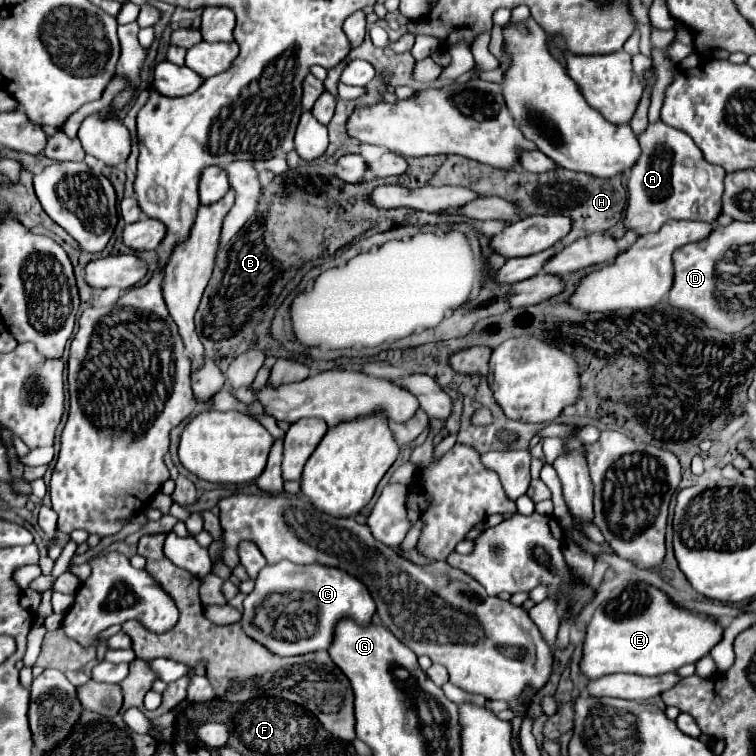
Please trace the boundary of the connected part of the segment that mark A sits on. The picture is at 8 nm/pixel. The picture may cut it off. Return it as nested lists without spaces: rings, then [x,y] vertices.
[[[662,120],[648,124],[646,130],[638,136],[642,156],[638,164],[634,164],[630,178],[628,178],[628,208],[624,224],[628,230],[642,234],[658,232],[666,220],[700,220],[700,222],[714,222],[720,216],[720,202],[724,192],[724,168],[714,166],[702,158],[700,148],[686,136],[686,132],[678,132],[678,128],[670,128]]]

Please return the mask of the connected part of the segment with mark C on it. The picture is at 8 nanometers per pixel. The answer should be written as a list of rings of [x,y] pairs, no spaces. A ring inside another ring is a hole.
[[[282,560],[260,570],[256,588],[244,600],[242,628],[256,642],[280,656],[298,656],[326,650],[340,618],[352,616],[358,624],[368,624],[376,612],[376,604],[368,588],[340,568],[322,568],[322,564],[298,566]]]

